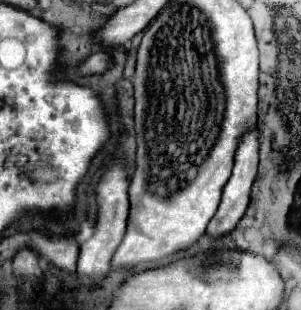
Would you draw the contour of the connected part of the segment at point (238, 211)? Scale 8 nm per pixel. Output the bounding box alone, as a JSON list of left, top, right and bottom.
[208,128,258,236]

